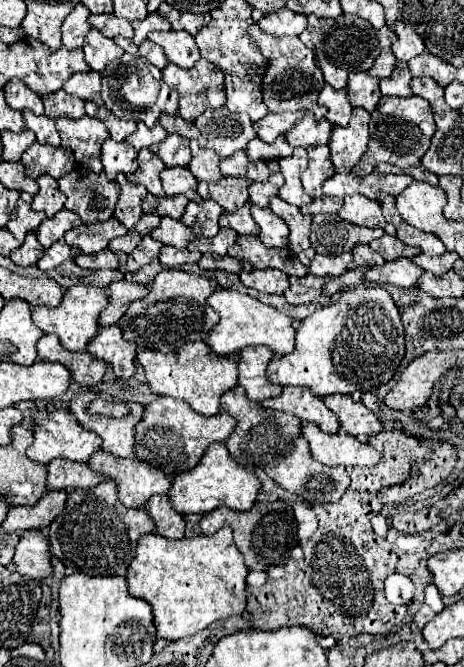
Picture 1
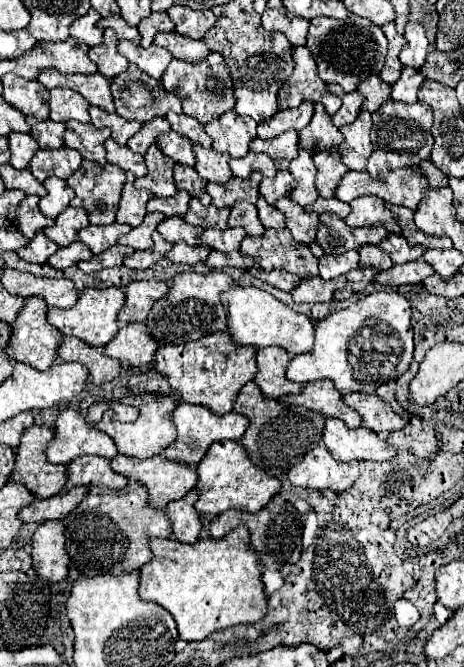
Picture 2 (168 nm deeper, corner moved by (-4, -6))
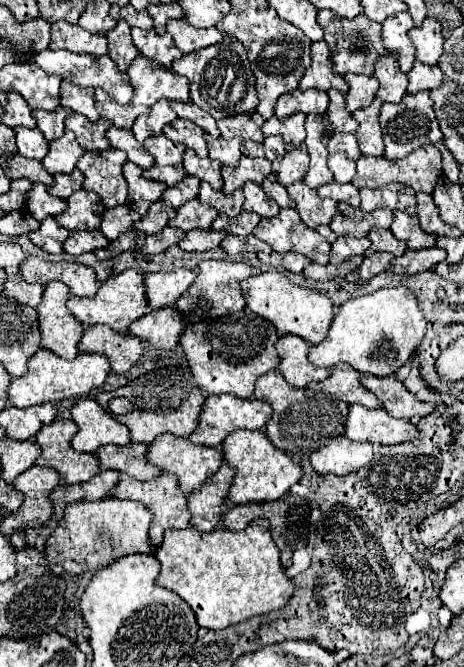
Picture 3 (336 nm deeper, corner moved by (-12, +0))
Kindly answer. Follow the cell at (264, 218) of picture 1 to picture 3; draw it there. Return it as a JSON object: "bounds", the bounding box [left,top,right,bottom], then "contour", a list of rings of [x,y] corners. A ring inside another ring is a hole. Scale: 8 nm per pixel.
{"bounds":[262,172,290,208],"contour":[[[272,172],[272,174],[262,182],[262,190],[264,190],[272,200],[276,200],[280,208],[288,208],[288,206],[290,206],[288,192],[286,192],[286,188],[278,182],[278,178],[276,178],[274,172]]]}

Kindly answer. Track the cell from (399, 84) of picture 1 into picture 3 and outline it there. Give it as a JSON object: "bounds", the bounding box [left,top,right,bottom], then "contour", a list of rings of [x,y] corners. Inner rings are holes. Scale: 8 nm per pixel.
{"bounds":[408,60,444,94],"contour":[[[416,60],[414,68],[408,72],[408,80],[410,80],[408,92],[416,94],[420,90],[432,90],[442,84],[442,78],[444,78],[444,72],[438,66],[428,66]]]}

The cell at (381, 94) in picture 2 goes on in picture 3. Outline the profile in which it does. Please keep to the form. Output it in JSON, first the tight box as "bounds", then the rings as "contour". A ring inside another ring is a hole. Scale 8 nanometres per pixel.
{"bounds":[374,52,408,104],"contour":[[[388,52],[384,58],[378,58],[374,74],[380,82],[380,88],[378,88],[376,96],[384,102],[398,104],[402,100],[402,96],[406,94],[408,76],[398,68],[396,52]]]}

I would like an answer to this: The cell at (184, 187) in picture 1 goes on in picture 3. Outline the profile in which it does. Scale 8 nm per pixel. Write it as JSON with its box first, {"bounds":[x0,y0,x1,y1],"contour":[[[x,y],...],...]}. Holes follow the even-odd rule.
{"bounds":[184,150,222,190],"contour":[[[186,150],[184,152],[184,168],[188,174],[198,176],[200,180],[208,182],[214,190],[222,188],[222,176],[220,176],[220,162],[212,160],[212,158],[198,158],[194,150]]]}

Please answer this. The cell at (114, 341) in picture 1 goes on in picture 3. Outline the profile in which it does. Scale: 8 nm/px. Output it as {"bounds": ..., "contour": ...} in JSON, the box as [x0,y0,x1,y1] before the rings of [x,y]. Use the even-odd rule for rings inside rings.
{"bounds":[128,306,186,350],"contour":[[[166,306],[132,322],[128,334],[138,336],[140,340],[150,342],[160,350],[172,350],[178,344],[184,326],[186,324],[184,318],[180,318],[180,312],[172,306]]]}

